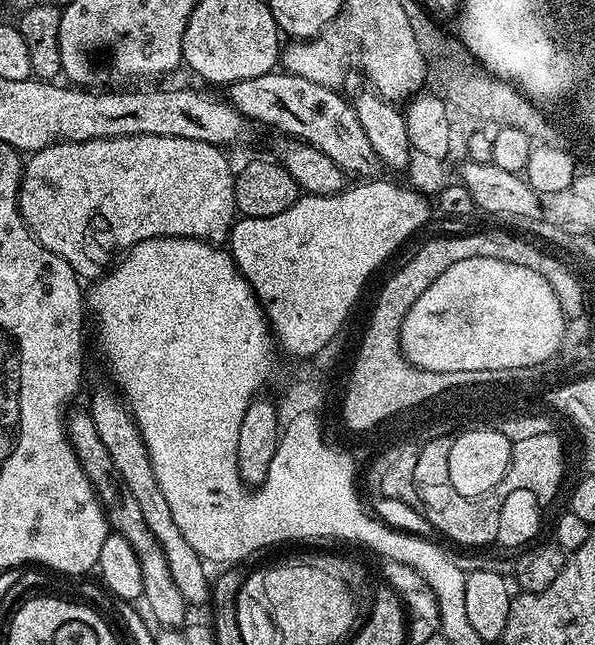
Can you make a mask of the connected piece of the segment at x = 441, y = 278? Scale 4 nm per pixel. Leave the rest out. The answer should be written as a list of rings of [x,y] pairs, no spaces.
[[[465,258],[462,262],[454,262],[454,266],[448,267],[443,274],[438,274],[426,290],[410,306],[406,318],[402,322],[400,331],[400,349],[404,351],[405,360],[410,361],[415,368],[425,368],[427,372],[477,372],[478,370],[490,370],[496,373],[512,367],[533,367],[535,364],[546,363],[556,356],[560,343],[563,340],[565,328],[565,316],[559,298],[556,297],[550,282],[536,270],[530,270],[526,266],[516,266],[510,262],[502,262],[498,258]]]

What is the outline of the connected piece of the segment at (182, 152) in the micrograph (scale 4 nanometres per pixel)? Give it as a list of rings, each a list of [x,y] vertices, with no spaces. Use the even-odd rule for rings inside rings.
[[[115,136],[105,140],[70,140],[63,144],[52,144],[49,148],[31,153],[23,165],[19,190],[20,217],[32,231],[32,236],[38,243],[46,246],[46,250],[61,256],[76,271],[77,276],[88,282],[99,280],[105,272],[109,271],[110,265],[117,259],[116,252],[127,253],[129,248],[133,248],[142,240],[153,240],[159,236],[185,236],[195,240],[224,242],[229,239],[238,213],[234,198],[234,186],[236,185],[234,168],[228,165],[227,158],[220,152],[223,151],[210,142],[198,142],[190,138],[166,138],[165,136]]]

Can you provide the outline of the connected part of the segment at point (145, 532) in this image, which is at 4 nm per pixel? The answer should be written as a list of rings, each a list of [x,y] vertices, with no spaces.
[[[91,411],[74,412],[66,420],[68,441],[72,443],[72,449],[82,466],[82,470],[90,478],[93,486],[96,487],[96,494],[100,498],[100,503],[106,509],[111,531],[121,535],[122,538],[126,538],[126,541],[133,547],[138,562],[141,563],[142,586],[144,587],[142,600],[148,603],[148,608],[152,611],[153,618],[160,623],[161,629],[179,629],[189,619],[187,616],[190,612],[190,606],[186,602],[186,598],[182,598],[182,590],[178,590],[174,578],[170,578],[170,566],[166,562],[166,554],[154,538],[150,526],[146,526],[146,518],[142,518],[142,510],[138,510],[138,502],[134,502],[132,495],[120,483],[110,450],[106,450],[106,446],[102,444],[102,438],[98,436],[98,426],[94,426]]]

